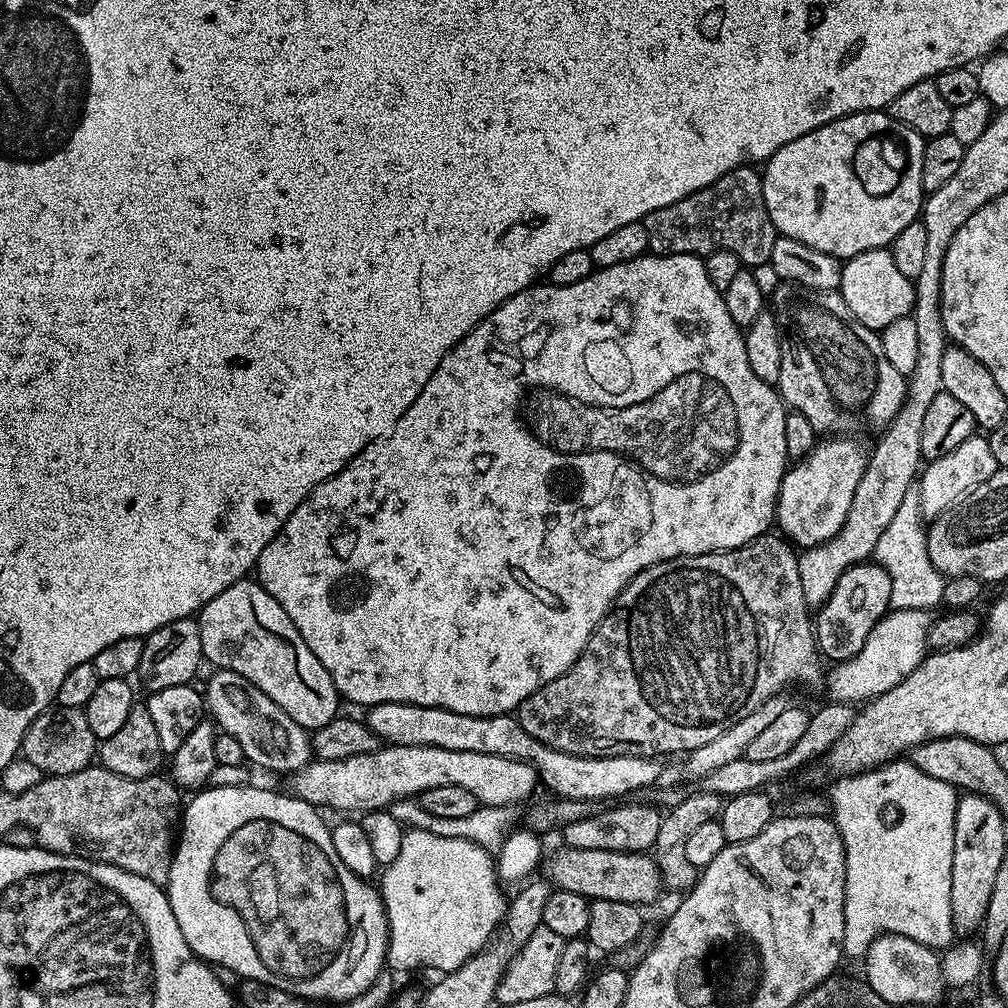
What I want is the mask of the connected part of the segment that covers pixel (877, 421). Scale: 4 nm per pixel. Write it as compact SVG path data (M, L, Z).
M780 282L770 294L770 311L781 330L782 374L778 391L791 411L806 417L817 434L860 434L863 428L883 430L888 427L908 394L906 378L890 366L882 351L882 342L873 329L862 326L839 291L814 290L810 286Z

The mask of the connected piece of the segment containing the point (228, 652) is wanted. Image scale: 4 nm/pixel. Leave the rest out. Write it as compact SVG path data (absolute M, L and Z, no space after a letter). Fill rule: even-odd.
M245 578L234 582L234 586L226 586L222 594L210 598L198 613L198 623L202 634L202 650L204 660L212 663L213 669L234 670L234 674L242 674L266 698L270 698L279 708L286 710L294 722L305 730L315 730L329 724L341 711L342 697L337 692L330 674L326 674L326 666L314 658L310 646L298 634L294 622L290 622L290 614L270 598L270 594L255 579Z

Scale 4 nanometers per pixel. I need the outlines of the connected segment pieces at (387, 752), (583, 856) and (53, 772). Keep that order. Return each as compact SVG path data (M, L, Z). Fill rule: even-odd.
M394 744L381 746L377 752L358 754L354 758L338 758L337 760L313 759L294 773L291 773L291 795L317 809L333 808L336 812L375 812L387 809L396 800L419 797L420 793L434 786L462 786L470 790L481 805L502 806L503 804L519 805L532 791L538 788L536 769L524 760L502 758L498 754L474 754L474 750L442 750L438 746L402 746Z
M560 846L542 864L542 876L553 889L585 896L589 902L626 902L637 906L652 904L662 893L660 871L655 859L643 852L615 852L614 850L582 850Z
M53 706L43 712L26 730L22 756L44 776L65 776L89 767L98 752L98 741L90 722L86 722L83 708Z

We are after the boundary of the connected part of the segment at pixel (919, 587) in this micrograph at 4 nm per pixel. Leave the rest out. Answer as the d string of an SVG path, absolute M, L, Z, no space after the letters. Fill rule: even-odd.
M913 486L906 490L898 511L894 513L894 519L886 526L882 538L878 538L874 560L884 567L886 574L890 574L893 601L906 602L910 608L935 610L941 607L946 577L928 563L928 530L920 505L919 487Z

